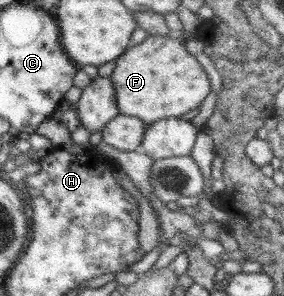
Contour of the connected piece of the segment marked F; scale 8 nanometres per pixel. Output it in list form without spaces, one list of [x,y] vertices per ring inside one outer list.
[[[149,35],[141,44],[129,47],[120,54],[114,63],[116,67],[109,77],[115,89],[119,112],[140,118],[146,124],[162,118],[180,117],[183,113],[196,110],[211,92],[207,73],[197,59],[186,50],[185,44],[176,38],[176,35]]]

